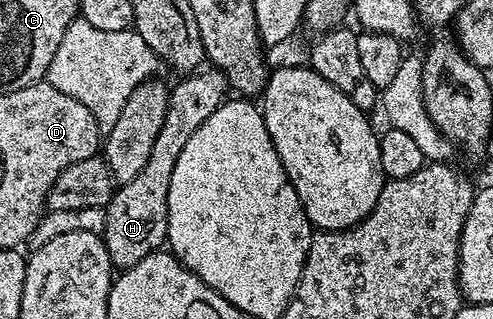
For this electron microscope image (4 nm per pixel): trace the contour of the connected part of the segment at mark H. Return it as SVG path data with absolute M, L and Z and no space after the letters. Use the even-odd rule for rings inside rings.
M212 65L182 76L176 87L170 88L167 96L165 119L161 121L161 133L153 141L149 161L141 168L141 173L133 181L122 184L106 205L105 225L101 236L103 244L115 269L126 269L137 265L149 253L160 250L167 242L167 202L169 201L169 181L181 149L189 142L189 137L201 129L201 125L224 102L229 88L226 77Z

